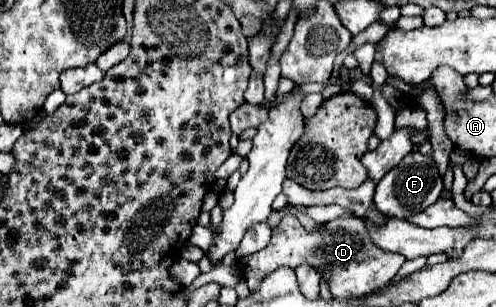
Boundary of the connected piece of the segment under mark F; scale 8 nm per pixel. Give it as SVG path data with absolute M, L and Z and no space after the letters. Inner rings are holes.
M411 151L405 155L405 159L393 167L379 183L375 189L375 205L377 209L387 215L387 217L397 217L397 219L407 219L429 205L433 205L443 191L441 175L437 173L437 165L433 159L421 155L419 151Z

